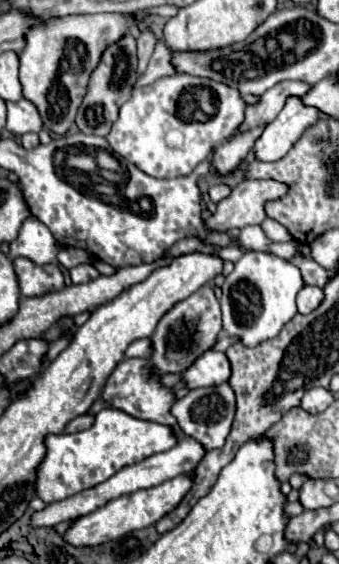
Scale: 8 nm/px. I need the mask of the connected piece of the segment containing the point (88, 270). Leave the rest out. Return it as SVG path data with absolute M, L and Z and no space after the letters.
M77 265L71 269L71 279L73 283L87 283L91 279L99 277L99 271L93 265Z

